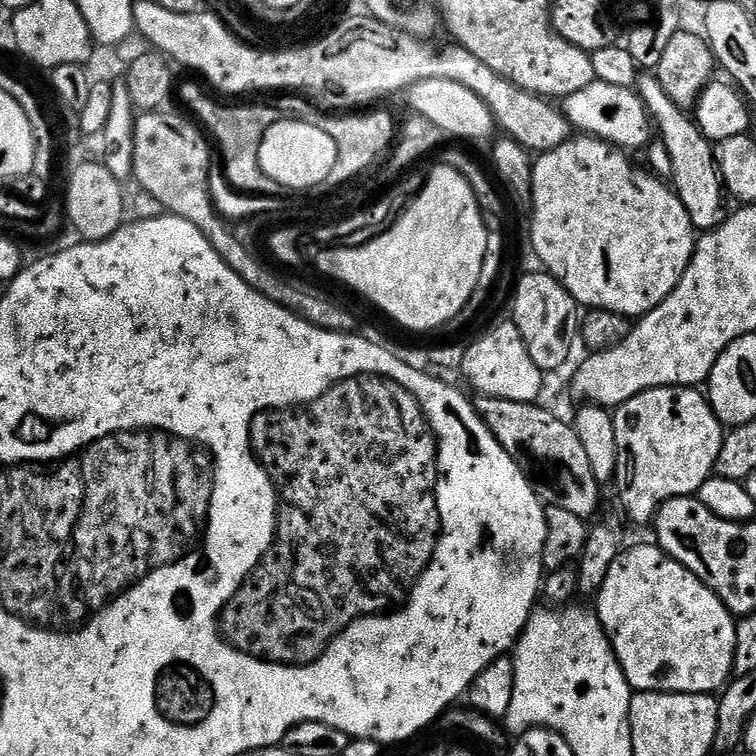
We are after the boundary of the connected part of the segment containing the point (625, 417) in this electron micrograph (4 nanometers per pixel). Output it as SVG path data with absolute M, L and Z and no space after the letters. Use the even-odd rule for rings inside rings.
M692 386L687 388L651 388L642 394L638 394L634 398L630 398L626 403L615 409L612 421L614 422L614 438L618 442L618 466L616 467L614 488L620 491L620 504L628 511L629 517L627 516L627 519L629 521L632 519L636 524L651 525L656 511L658 511L665 502L678 498L679 496L696 496L700 491L700 487L715 473L718 454L724 445L726 428L725 425L720 423L720 419L716 416L716 411L712 409L712 405L709 404L708 397L703 391L697 390Z

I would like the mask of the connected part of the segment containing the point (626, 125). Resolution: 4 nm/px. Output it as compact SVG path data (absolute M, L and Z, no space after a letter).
M595 79L590 86L578 90L578 94L563 97L562 111L577 133L595 136L620 150L640 148L652 134L654 136L653 121L639 93L631 88L610 86Z

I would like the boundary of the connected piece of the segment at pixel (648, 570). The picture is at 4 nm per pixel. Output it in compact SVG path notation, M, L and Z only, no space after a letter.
M652 544L629 547L610 566L606 582L594 597L594 611L612 642L618 662L636 692L702 692L716 694L733 679L737 621L728 607L686 566Z

